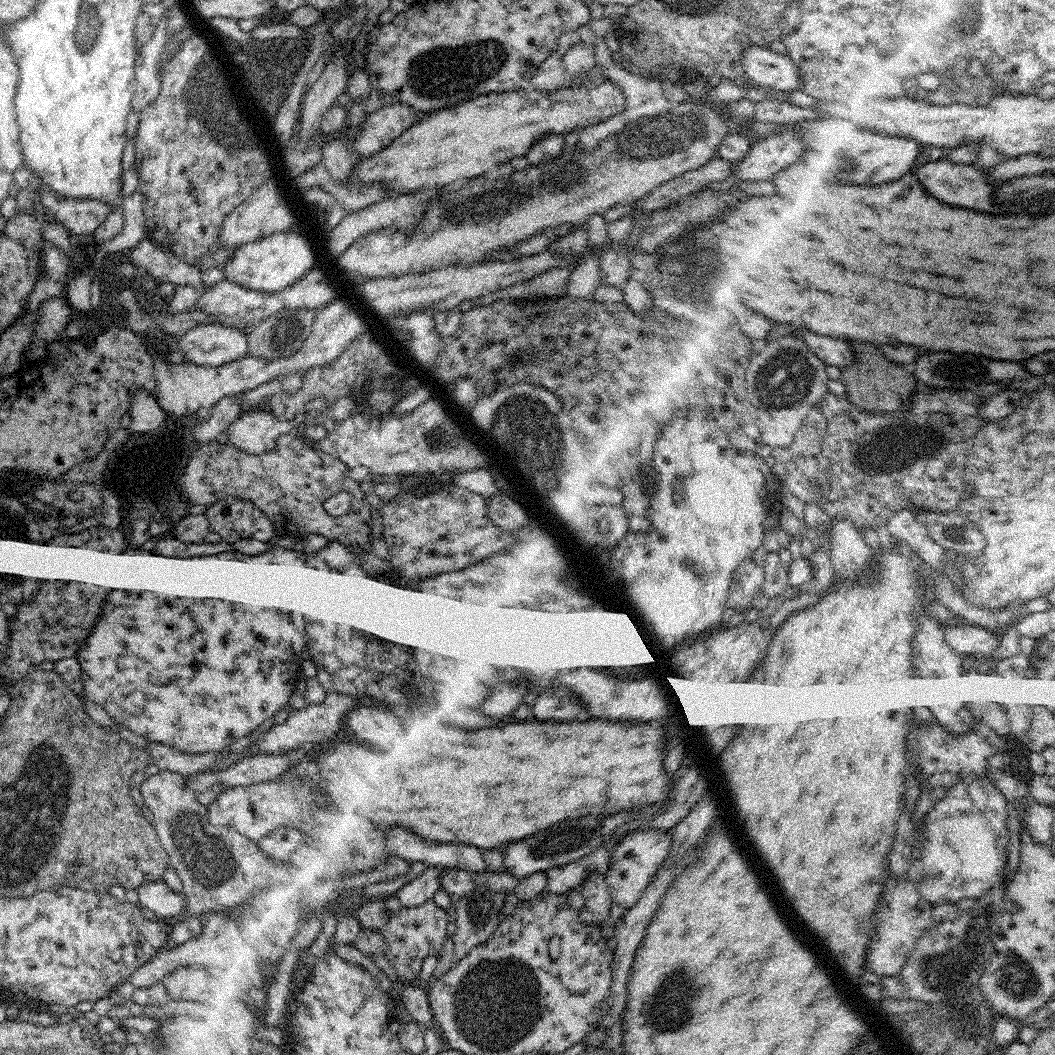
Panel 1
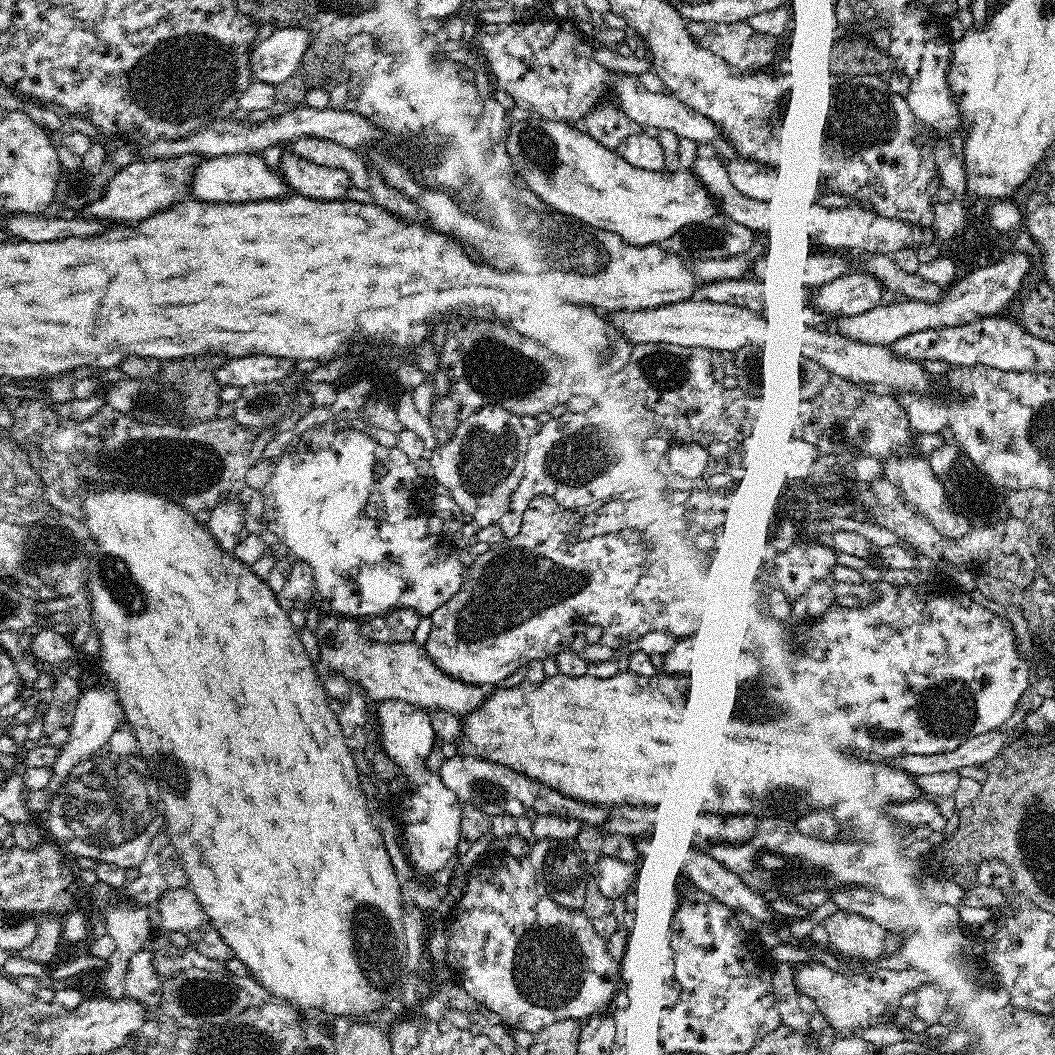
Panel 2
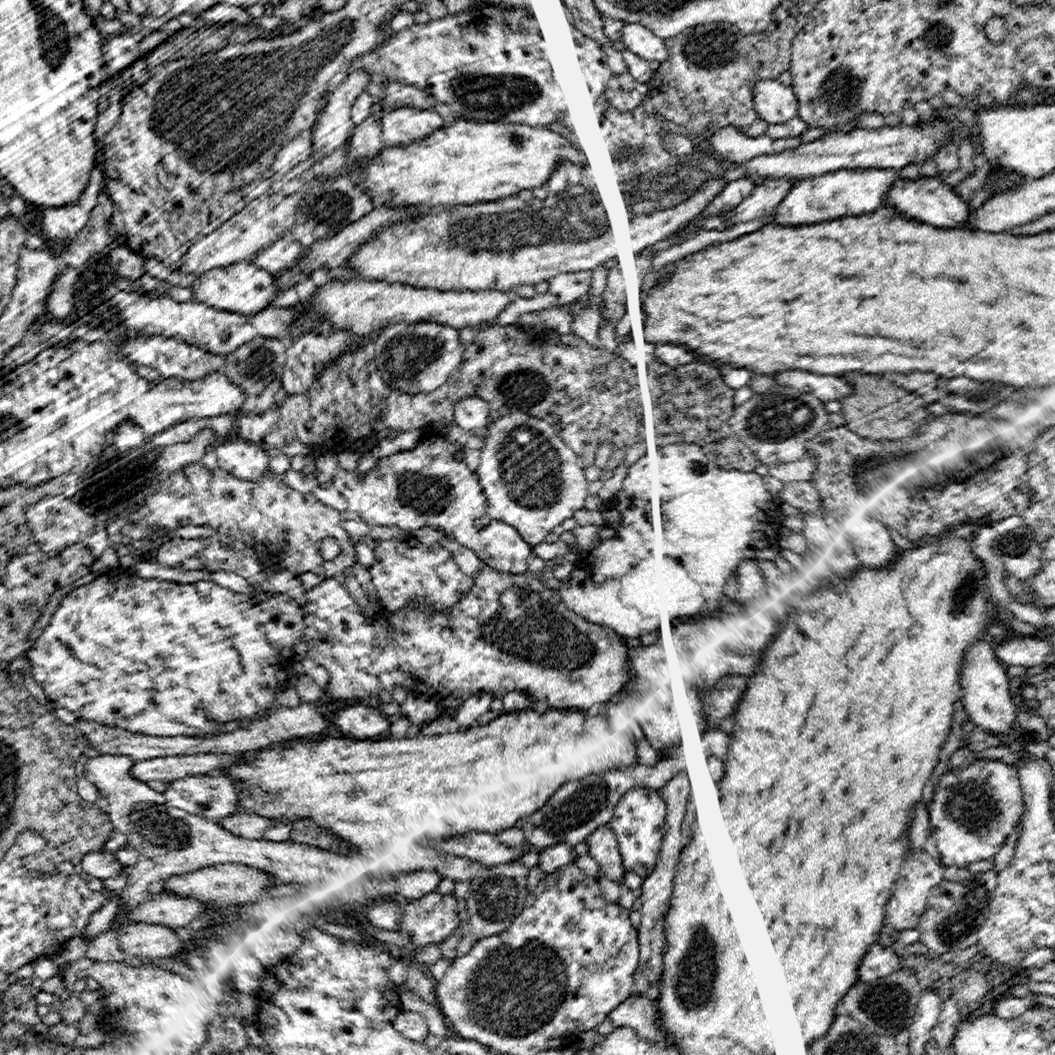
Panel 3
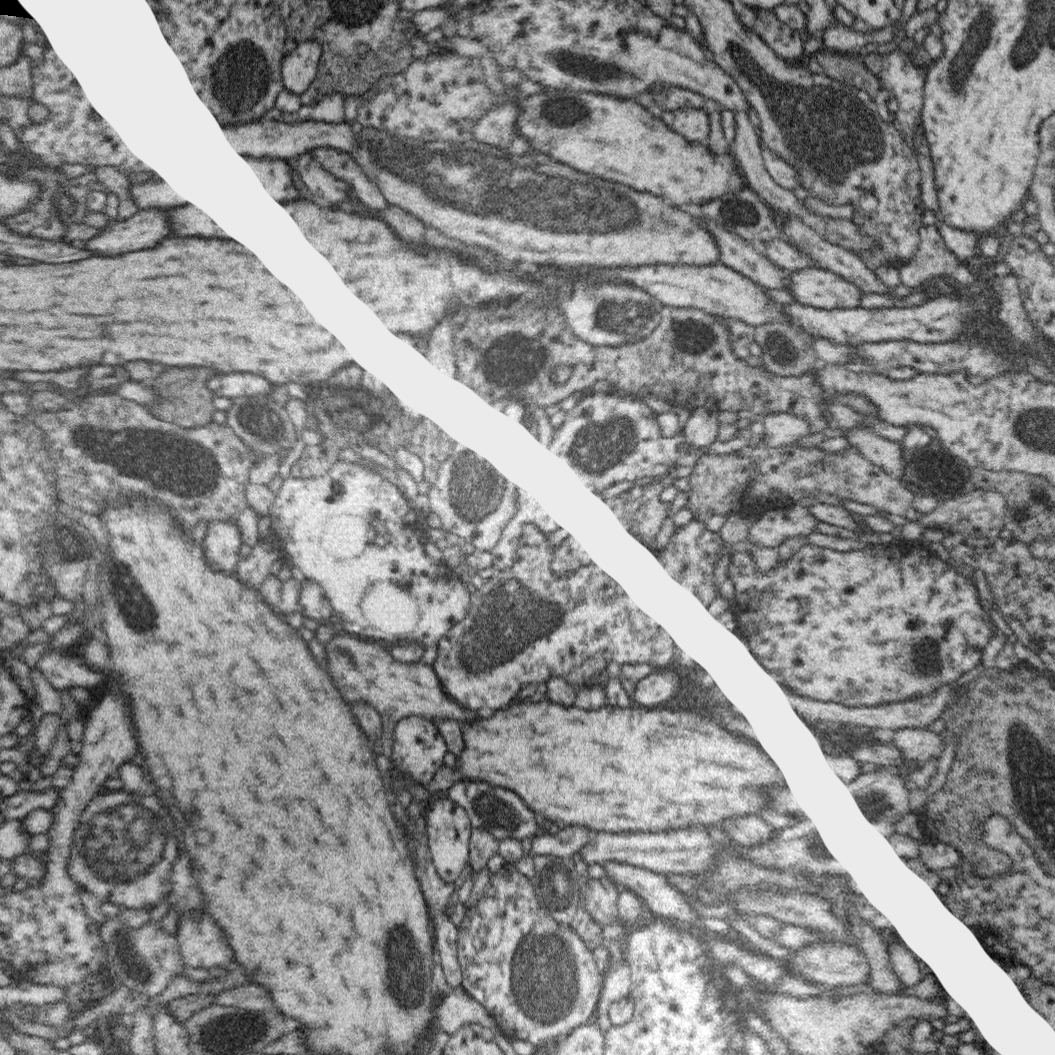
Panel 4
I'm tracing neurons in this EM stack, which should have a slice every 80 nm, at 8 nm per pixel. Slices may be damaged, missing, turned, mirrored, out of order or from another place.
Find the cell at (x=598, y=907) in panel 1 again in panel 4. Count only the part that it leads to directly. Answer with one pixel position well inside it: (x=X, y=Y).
(x=481, y=845)

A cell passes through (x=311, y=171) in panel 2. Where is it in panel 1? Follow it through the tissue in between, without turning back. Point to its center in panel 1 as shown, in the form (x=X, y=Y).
(x=768, y=157)

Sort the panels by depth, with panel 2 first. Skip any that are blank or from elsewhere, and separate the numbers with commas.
2, 4, 3, 1

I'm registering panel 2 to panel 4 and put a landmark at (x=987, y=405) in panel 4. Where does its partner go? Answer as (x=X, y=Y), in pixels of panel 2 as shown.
(x=1003, y=403)

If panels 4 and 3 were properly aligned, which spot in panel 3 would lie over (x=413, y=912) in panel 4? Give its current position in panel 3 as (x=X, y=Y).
(x=686, y=904)

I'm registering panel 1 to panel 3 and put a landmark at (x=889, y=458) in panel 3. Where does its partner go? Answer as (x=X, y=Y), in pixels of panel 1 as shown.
(x=867, y=428)

